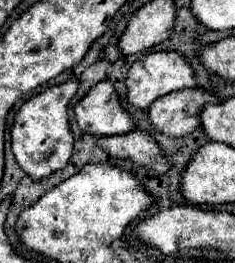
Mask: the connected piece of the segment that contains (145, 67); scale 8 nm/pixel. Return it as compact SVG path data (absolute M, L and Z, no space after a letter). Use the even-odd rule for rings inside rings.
M151 52L151 54L137 58L131 64L131 68L127 72L125 86L127 86L127 102L133 108L147 110L151 106L151 102L155 102L157 98L161 98L169 92L177 92L181 88L193 88L195 78L193 78L193 70L183 60L181 54L177 54L177 52Z

